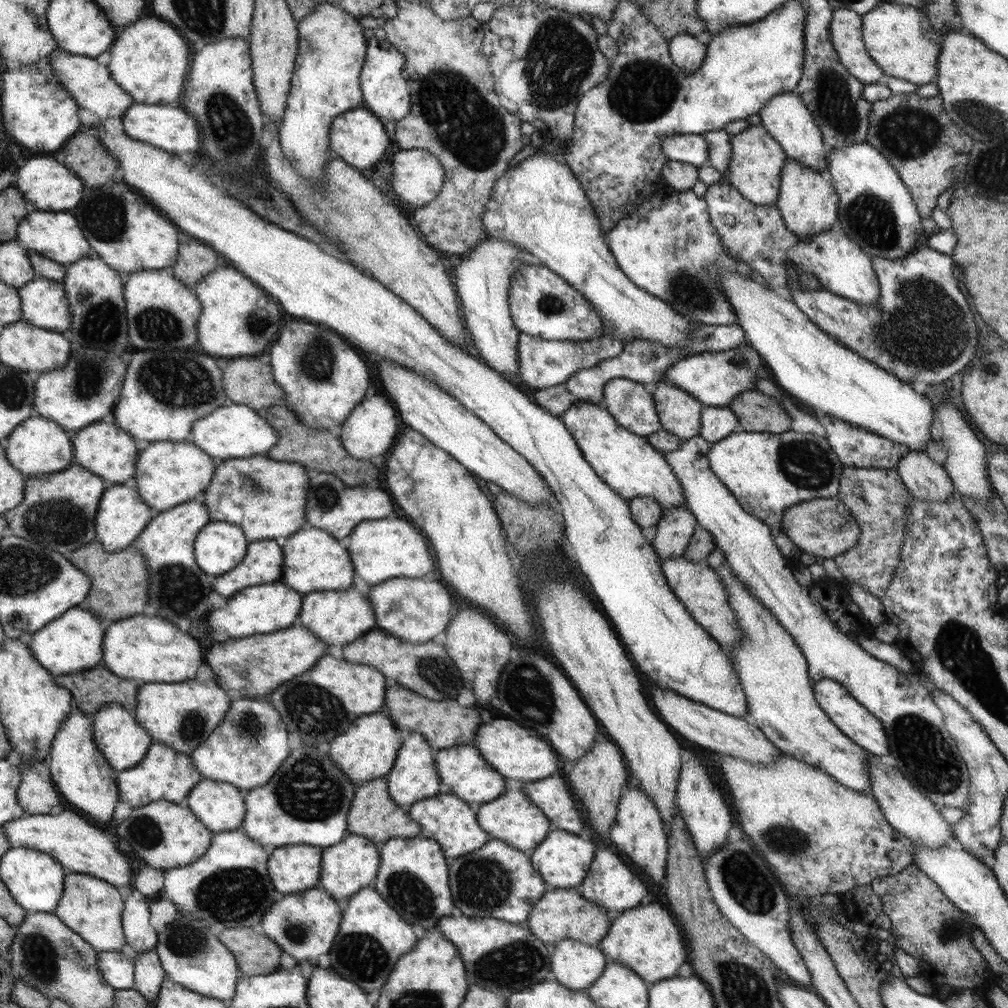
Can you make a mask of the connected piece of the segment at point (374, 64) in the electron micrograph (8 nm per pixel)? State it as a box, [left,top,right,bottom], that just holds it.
[362,37,411,120]

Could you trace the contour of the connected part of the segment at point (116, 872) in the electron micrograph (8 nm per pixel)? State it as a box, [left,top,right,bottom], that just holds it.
[3,809,132,888]

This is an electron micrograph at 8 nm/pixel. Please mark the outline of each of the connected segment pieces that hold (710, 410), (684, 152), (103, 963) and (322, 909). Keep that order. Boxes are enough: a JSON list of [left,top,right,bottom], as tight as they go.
[[699,405,742,443],[661,134,710,167],[98,951,137,990],[263,886,343,966]]

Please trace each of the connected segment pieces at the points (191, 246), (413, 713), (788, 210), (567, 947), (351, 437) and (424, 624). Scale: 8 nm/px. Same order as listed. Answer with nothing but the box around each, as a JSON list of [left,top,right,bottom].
[[171,238,224,290],[385,679,480,750],[775,159,839,239],[551,940,607,990],[339,394,400,460],[364,580,452,644]]

